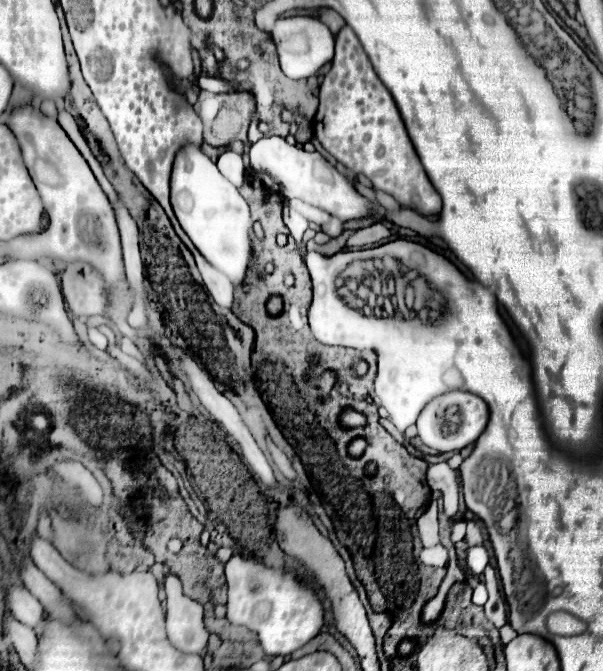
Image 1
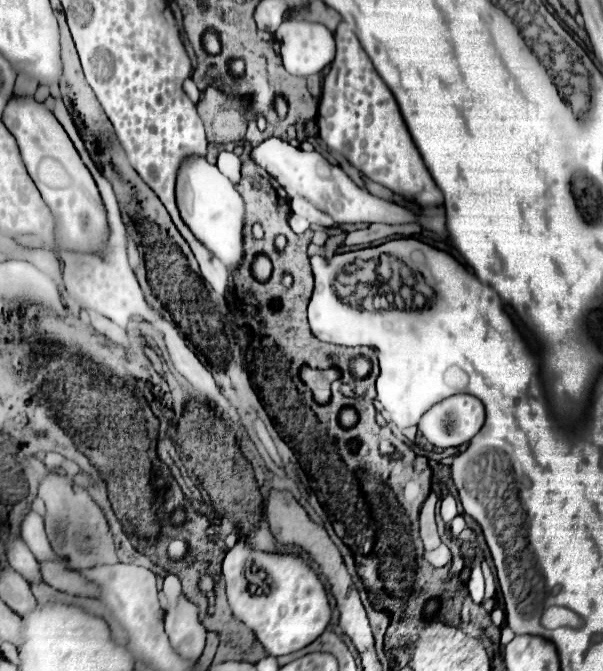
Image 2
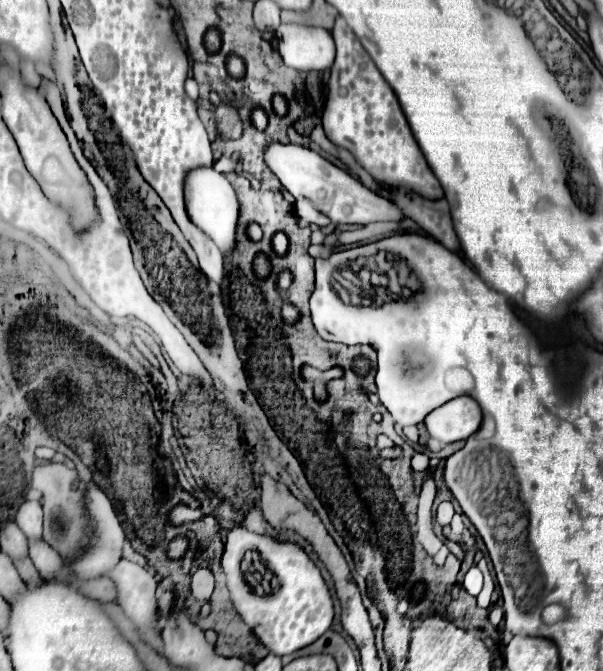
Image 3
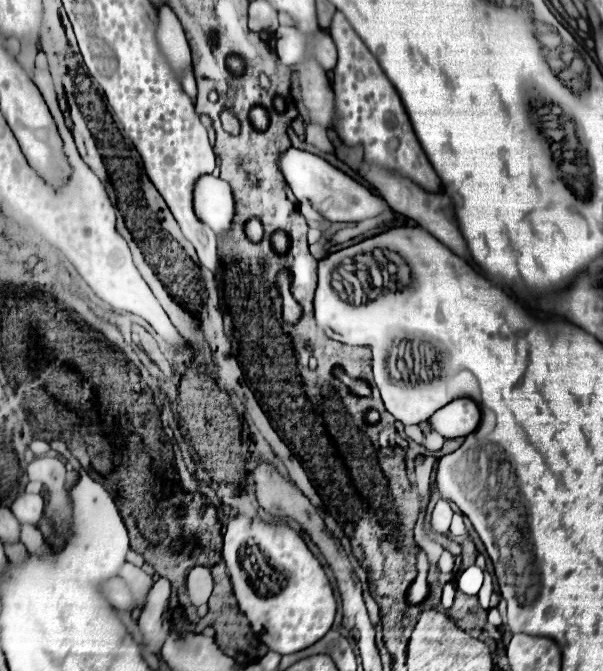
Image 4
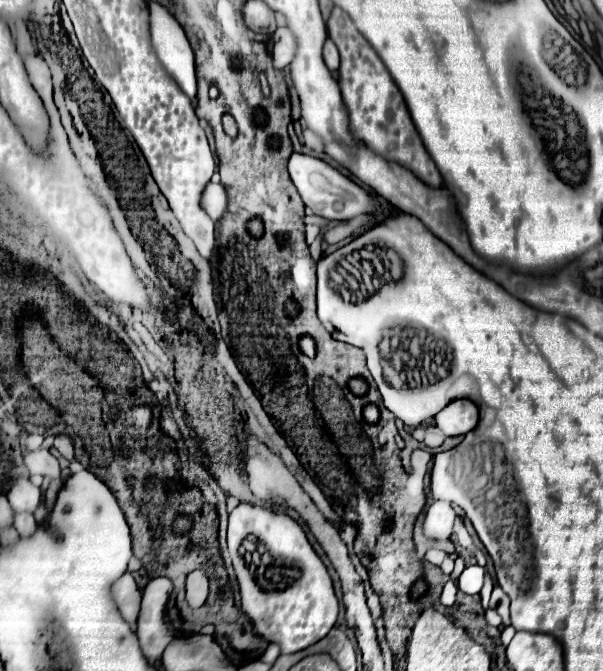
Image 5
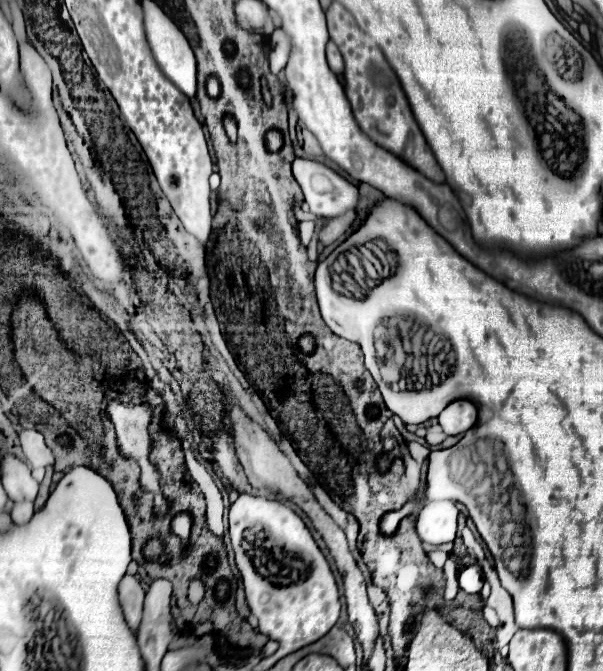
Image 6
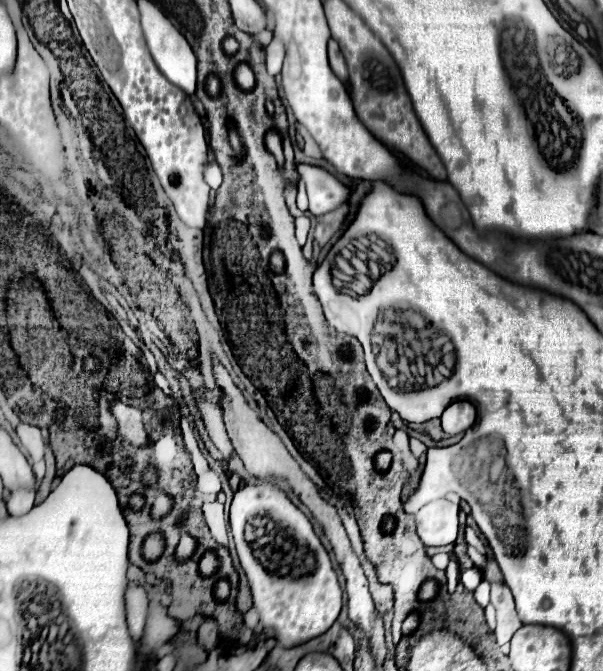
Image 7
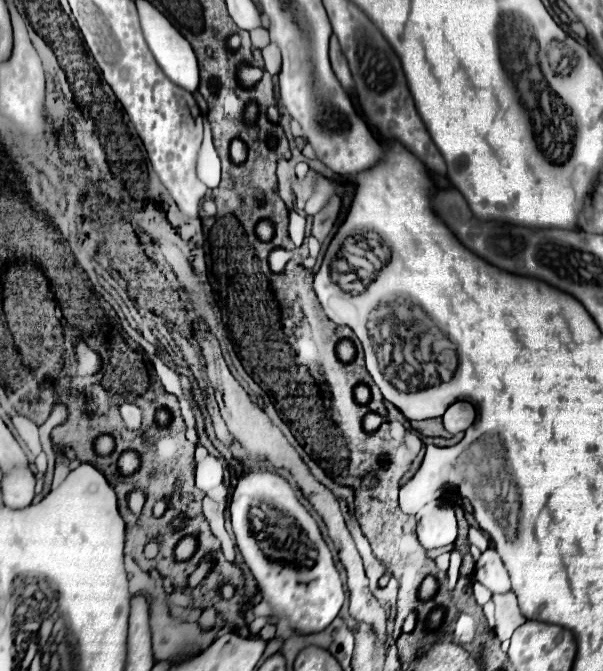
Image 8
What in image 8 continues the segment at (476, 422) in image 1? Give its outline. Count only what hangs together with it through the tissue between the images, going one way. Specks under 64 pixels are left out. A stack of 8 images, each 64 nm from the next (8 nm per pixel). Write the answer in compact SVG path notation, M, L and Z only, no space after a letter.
M454 402L446 412L444 412L444 428L450 434L464 432L468 426L474 424L476 420L476 410L468 402Z

